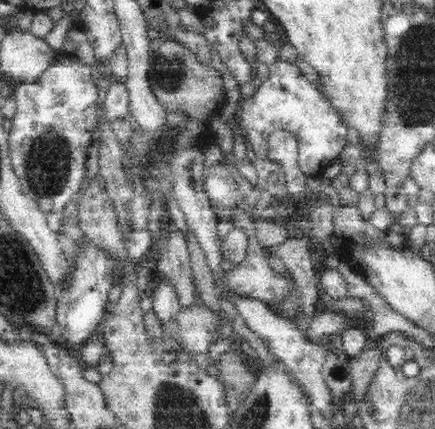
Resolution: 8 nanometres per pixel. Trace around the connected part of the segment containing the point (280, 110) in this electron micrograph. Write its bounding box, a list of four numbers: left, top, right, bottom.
[225,59,348,176]

